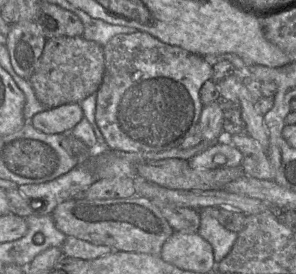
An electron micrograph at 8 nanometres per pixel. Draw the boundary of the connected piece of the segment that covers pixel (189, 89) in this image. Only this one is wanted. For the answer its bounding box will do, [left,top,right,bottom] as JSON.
[95,31,212,152]

